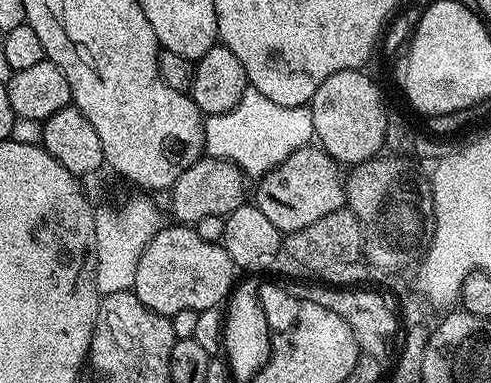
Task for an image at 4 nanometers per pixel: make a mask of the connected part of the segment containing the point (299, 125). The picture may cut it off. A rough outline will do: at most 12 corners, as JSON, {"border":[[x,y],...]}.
{"border":[[249,89],[208,116],[205,151],[264,177],[314,138],[308,106]]}

